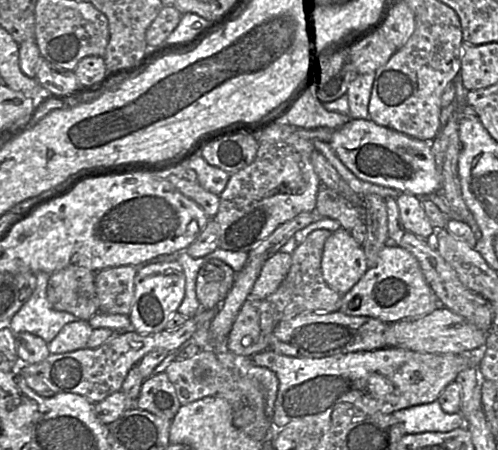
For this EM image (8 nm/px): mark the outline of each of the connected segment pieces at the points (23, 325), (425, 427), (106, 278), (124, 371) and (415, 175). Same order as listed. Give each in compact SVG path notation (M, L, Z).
M38 272L36 287L26 301L8 323L14 332L28 332L41 337L49 343L67 323L77 321L78 318L71 313L57 311L48 301L47 285L49 273Z
M437 400L401 409L392 414L403 424L406 434L445 433L465 427L465 419L460 412L444 412Z
M135 266L106 268L95 273L99 311L129 315L134 298Z
M219 306L200 310L195 316L188 318L185 324L174 330L162 330L152 334L140 334L134 330L118 332L96 348L82 348L60 354L49 354L39 363L20 364L18 373L33 375L46 381L56 393L74 393L84 396L92 403L102 401L115 392L121 391L122 384L130 369L146 354L156 349L169 352L179 349L202 326L211 323L219 312Z
M350 119L336 129L329 145L341 162L360 180L420 197L442 191L431 142L421 141L372 120Z

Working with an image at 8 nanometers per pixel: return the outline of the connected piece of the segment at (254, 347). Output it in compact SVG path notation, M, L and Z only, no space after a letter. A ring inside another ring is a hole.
M328 230L310 233L291 254L291 267L278 289L265 299L248 298L244 302L226 340L228 351L252 357L269 348L273 330L280 322L304 313L339 311L342 296L325 282L321 271L323 247L331 234Z

